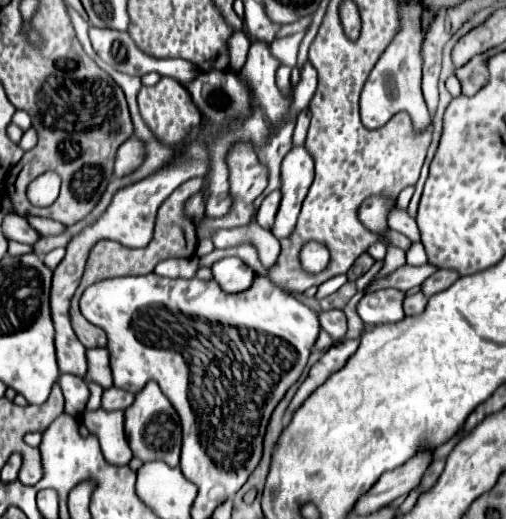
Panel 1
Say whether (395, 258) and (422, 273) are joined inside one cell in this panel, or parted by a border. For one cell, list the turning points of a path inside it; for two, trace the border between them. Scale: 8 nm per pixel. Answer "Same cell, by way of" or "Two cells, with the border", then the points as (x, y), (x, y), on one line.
Two cells, with the border (379, 284), (379, 282), (382, 279), (388, 279), (388, 277), (392, 273), (396, 273), (396, 271), (400, 269), (401, 266), (404, 266), (406, 263)

